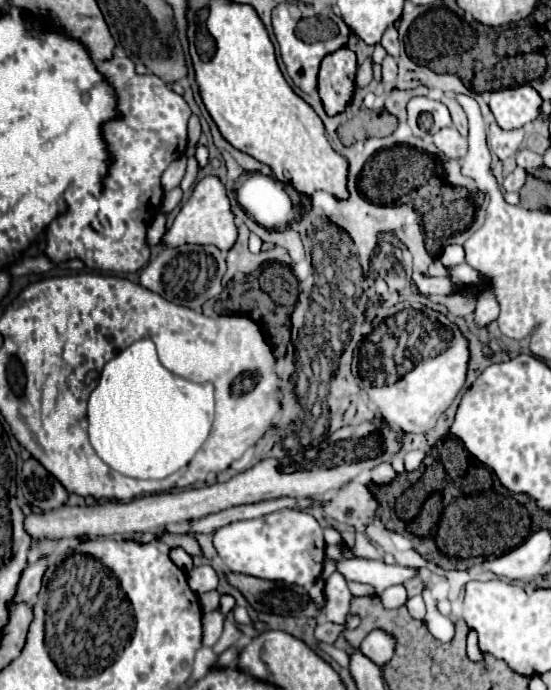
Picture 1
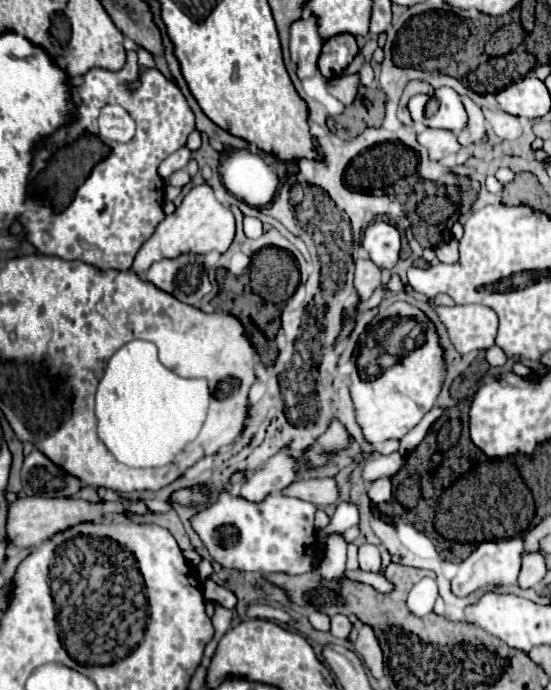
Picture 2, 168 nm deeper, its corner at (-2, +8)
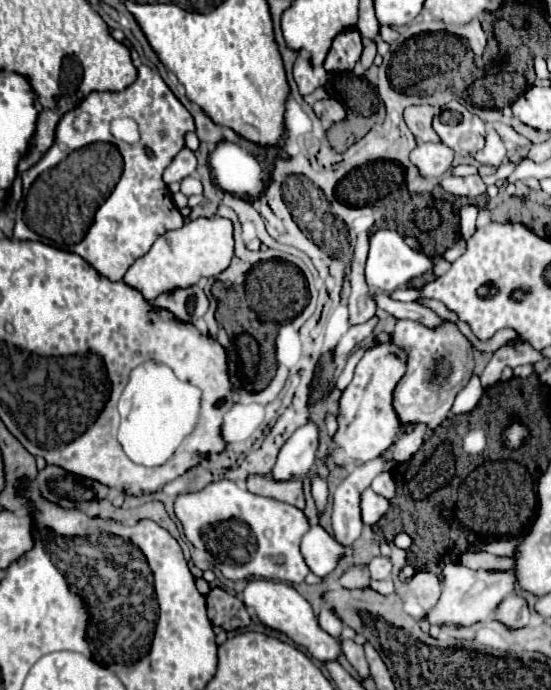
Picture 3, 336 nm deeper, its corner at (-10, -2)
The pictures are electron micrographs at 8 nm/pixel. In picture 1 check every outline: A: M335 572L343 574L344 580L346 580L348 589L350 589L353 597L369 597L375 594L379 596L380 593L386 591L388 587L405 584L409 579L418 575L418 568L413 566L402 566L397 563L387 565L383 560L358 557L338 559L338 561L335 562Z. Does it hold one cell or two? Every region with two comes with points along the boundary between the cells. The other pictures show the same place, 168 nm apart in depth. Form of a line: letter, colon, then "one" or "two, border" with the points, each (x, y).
A: two, border (347, 582), (349, 580), (366, 582), (376, 593)

